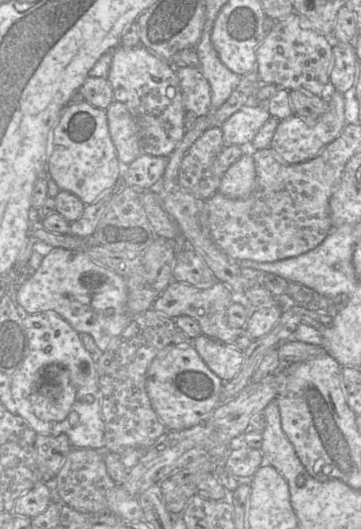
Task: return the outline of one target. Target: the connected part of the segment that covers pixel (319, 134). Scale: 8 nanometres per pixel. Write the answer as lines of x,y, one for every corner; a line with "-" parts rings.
328,89
325,94
328,102
327,111
317,120
304,120
293,114
289,118
280,120
271,140
272,148
278,156
289,164
297,164
309,161
331,143
345,127
345,99
343,94

